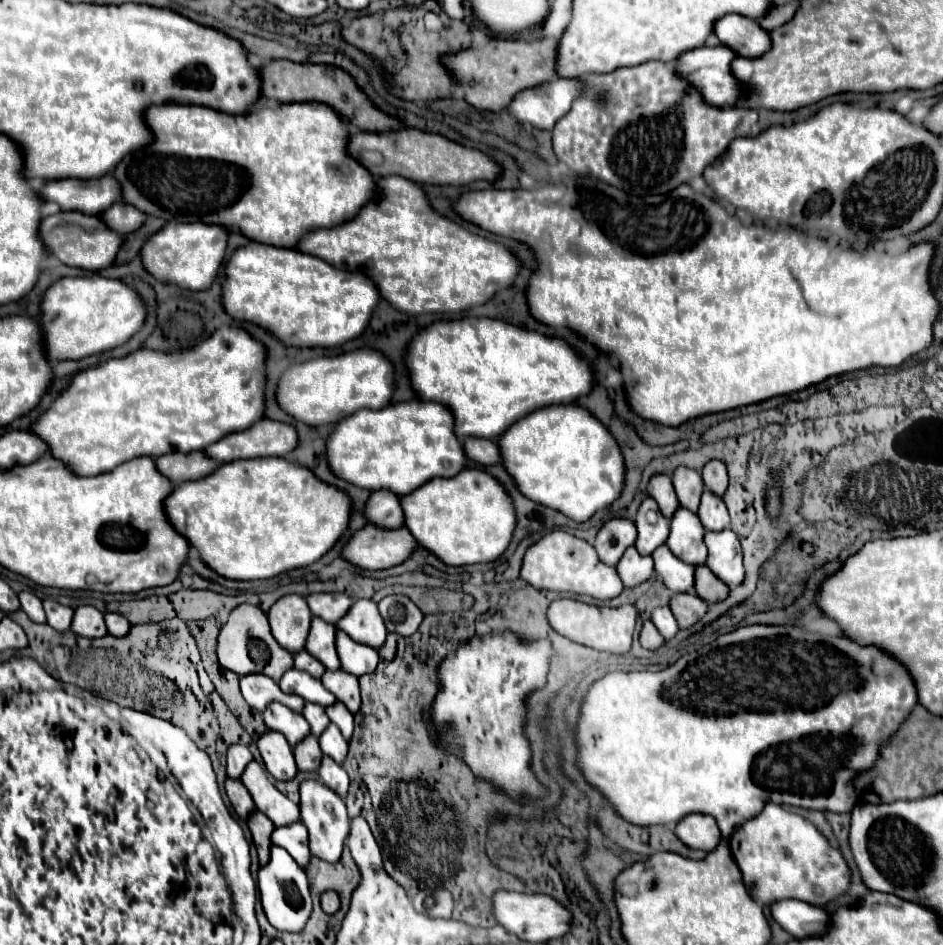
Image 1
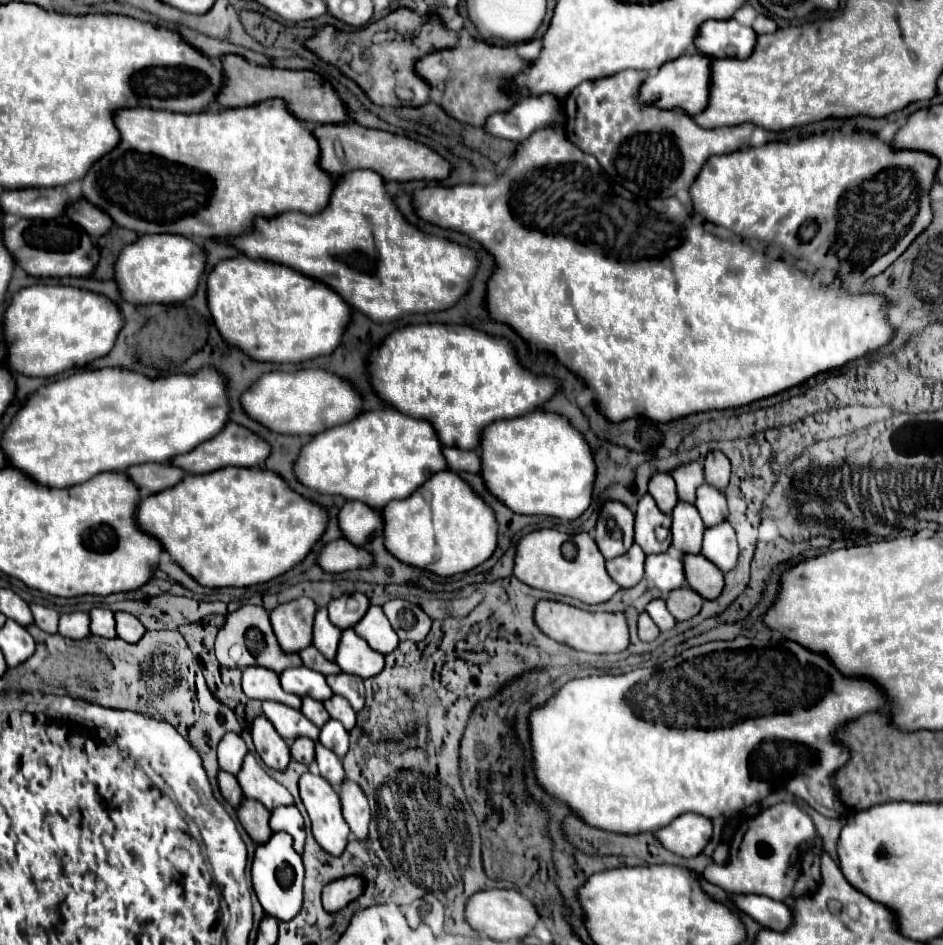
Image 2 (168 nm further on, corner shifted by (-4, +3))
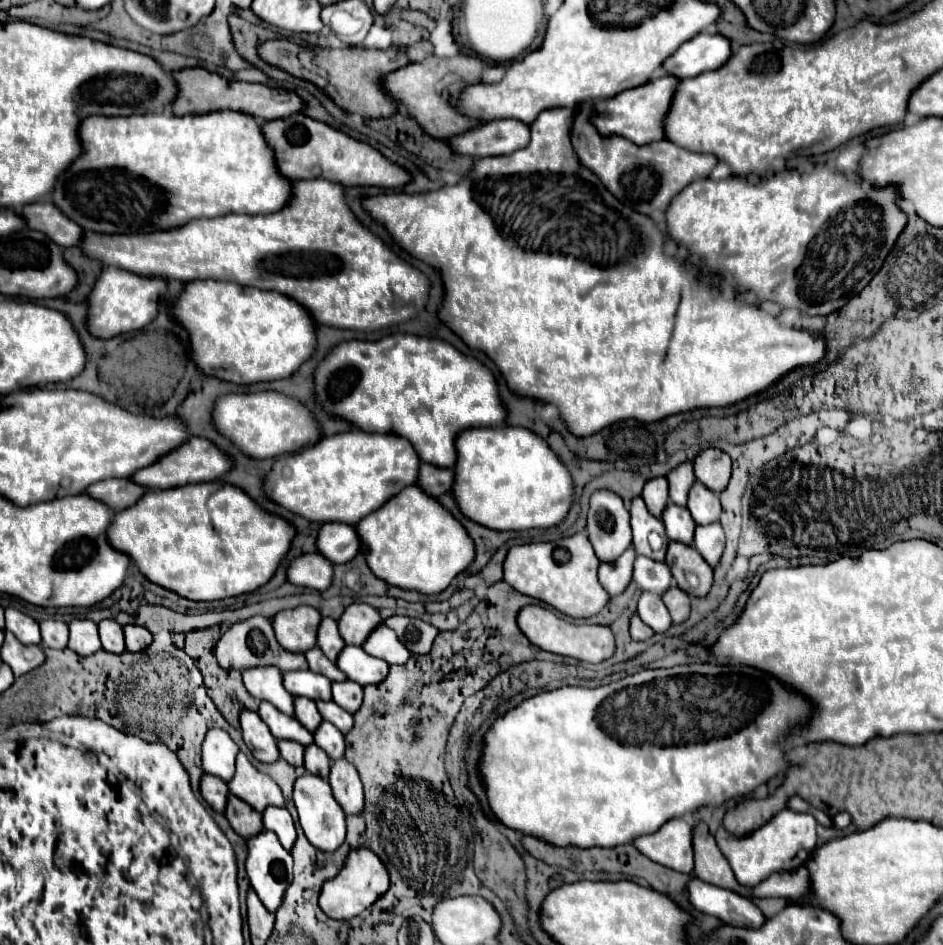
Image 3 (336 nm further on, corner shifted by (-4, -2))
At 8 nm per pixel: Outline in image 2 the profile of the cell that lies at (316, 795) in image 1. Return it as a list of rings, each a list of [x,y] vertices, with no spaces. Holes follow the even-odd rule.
[[[310,772],[300,776],[300,798],[312,822],[312,834],[316,842],[328,854],[342,854],[348,842],[350,828],[342,818],[338,794],[322,776]]]

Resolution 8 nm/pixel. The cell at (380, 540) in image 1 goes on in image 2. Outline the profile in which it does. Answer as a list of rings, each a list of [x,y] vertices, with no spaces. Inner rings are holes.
[[[344,538],[328,542],[316,558],[316,564],[328,574],[340,574],[346,570],[356,570],[362,566],[370,566],[372,556],[364,552],[364,548],[350,546]]]

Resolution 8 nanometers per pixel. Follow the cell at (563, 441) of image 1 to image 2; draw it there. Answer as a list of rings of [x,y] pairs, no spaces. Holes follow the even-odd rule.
[[[530,412],[522,418],[512,418],[510,422],[494,422],[482,430],[482,442],[478,446],[480,454],[480,476],[488,492],[508,506],[514,514],[526,516],[554,516],[560,520],[578,518],[592,502],[592,486],[596,478],[596,466],[592,460],[592,450],[584,436],[572,428],[572,424],[552,412]]]

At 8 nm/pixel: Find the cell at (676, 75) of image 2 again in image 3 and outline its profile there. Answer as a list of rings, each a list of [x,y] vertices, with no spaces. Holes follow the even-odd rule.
[[[662,75],[646,85],[626,89],[610,99],[600,99],[594,105],[592,123],[596,125],[596,129],[602,135],[622,135],[622,137],[628,137],[630,141],[634,141],[636,145],[660,141],[666,135],[662,131],[662,123],[666,123],[666,111],[670,111],[670,99],[674,99],[674,91],[678,89],[678,83],[682,83],[682,81],[666,79],[666,75]]]

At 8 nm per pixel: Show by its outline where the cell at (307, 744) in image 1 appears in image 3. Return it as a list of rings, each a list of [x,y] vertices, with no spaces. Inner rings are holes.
[[[280,741],[278,749],[280,749],[282,759],[286,759],[288,763],[292,763],[294,767],[302,767],[304,765],[304,751],[306,751],[306,747],[302,747],[300,743]]]

